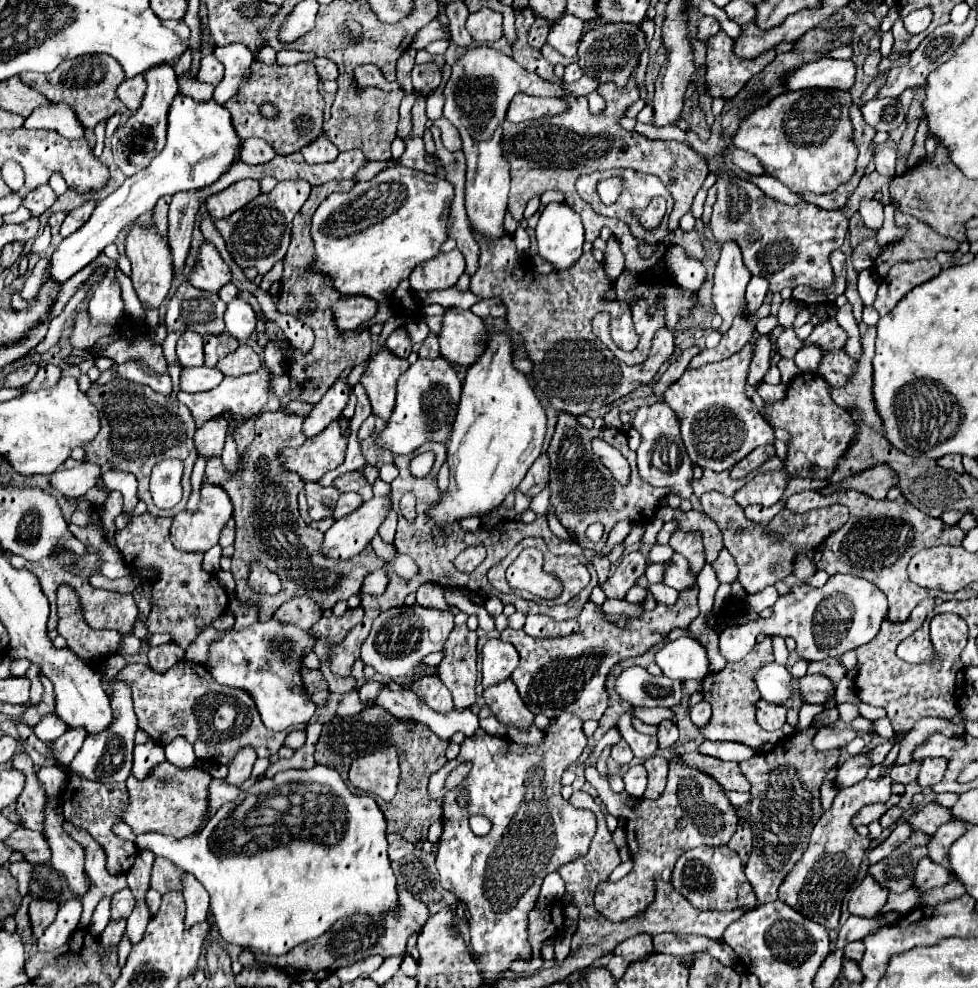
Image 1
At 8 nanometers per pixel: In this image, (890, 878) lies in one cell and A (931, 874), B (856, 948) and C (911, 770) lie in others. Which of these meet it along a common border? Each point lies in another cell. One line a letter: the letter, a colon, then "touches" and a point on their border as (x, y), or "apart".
A: touches (915, 869)
B: apart
C: apart

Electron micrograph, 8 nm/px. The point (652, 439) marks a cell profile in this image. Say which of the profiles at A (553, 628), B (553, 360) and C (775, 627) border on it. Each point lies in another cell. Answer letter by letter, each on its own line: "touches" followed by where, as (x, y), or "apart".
A: apart
B: apart
C: apart

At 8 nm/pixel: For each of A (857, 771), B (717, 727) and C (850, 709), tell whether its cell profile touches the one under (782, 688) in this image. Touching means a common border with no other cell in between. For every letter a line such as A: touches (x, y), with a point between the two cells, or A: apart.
A: apart
B: touches (755, 677)
C: apart

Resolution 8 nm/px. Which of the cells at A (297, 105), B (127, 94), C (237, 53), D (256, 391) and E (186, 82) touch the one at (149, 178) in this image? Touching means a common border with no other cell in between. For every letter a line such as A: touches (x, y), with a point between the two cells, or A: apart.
A: touches (231, 122)
B: apart
C: touches (217, 102)
D: apart
E: touches (195, 98)

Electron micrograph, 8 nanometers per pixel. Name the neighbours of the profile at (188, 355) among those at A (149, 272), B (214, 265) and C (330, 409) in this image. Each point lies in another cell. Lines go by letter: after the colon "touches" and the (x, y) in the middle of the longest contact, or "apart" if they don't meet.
A: apart
B: apart
C: apart

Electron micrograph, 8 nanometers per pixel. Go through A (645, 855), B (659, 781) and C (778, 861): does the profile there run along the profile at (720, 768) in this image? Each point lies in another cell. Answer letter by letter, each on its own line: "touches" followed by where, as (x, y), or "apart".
A: touches (704, 771)
B: apart
C: touches (745, 777)

